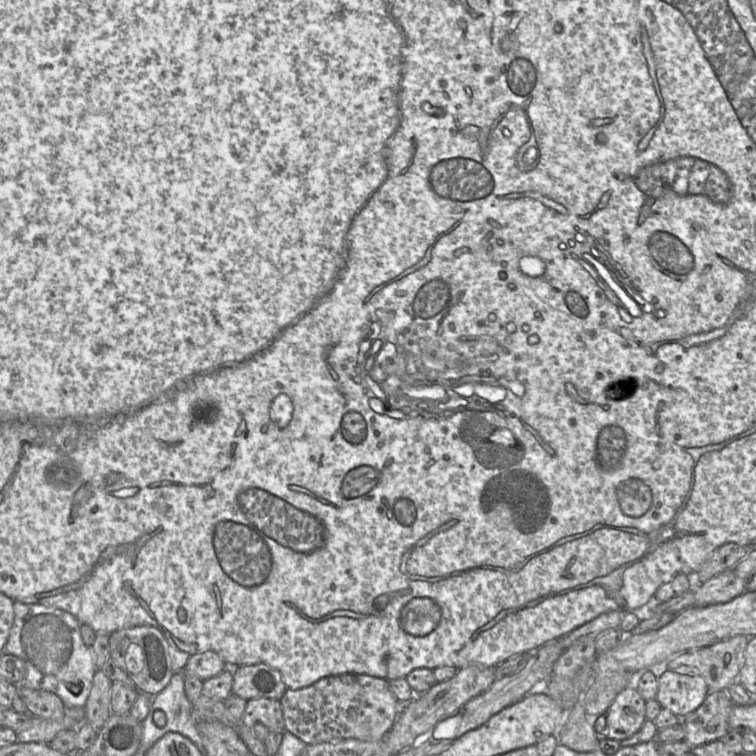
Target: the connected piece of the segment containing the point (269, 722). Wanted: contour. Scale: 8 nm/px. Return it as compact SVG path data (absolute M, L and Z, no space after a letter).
M257 698L247 701L240 724L253 728L256 723L264 724L269 731L283 733L285 723L280 700Z

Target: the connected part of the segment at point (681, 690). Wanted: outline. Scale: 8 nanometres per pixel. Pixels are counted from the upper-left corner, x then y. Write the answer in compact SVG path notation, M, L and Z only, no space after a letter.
M659 670L655 699L680 719L699 708L708 694L707 684L700 675Z

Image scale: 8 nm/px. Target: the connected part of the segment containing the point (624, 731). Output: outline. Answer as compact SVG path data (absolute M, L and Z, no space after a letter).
M634 684L622 690L595 723L597 738L622 741L640 730L646 720L646 700Z

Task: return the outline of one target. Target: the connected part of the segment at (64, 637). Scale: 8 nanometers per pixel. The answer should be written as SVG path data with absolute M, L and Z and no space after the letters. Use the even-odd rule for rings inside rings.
M15 601L13 607L14 622L2 652L14 655L25 662L25 678L21 682L14 684L17 687L17 693L19 686L32 690L46 690L56 694L65 707L85 707L92 688L96 667L91 647L86 646L82 640L81 623L66 611L41 604L25 604ZM71 684L81 686L81 691L77 695L70 691Z

